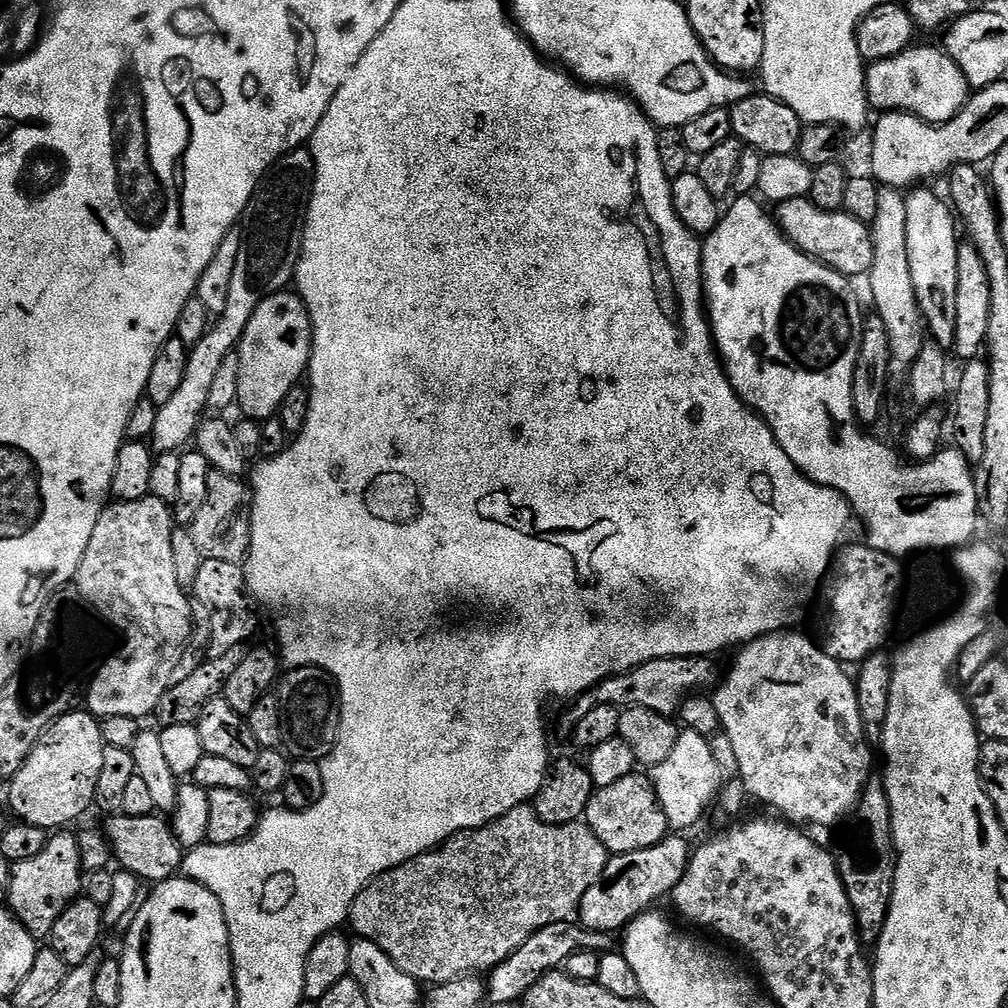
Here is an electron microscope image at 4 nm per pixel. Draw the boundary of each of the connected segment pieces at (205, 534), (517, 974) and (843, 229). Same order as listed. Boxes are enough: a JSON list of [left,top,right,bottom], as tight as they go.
[[189,471,252,564],[486,920,613,1004],[774,196,874,278]]

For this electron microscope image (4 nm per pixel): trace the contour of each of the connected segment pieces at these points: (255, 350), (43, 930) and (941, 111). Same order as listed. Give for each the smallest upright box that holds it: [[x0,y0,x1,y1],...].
[[235,290,312,422],[7,830,82,942],[864,48,970,124]]

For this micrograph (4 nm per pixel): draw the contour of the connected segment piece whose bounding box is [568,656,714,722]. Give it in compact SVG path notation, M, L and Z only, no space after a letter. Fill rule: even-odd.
M671 656L639 664L629 672L608 677L607 680L597 684L592 691L584 693L573 703L576 705L569 710L568 716L570 721L577 722L590 713L592 708L600 704L612 704L624 708L645 708L663 716L675 717L689 696L713 687L712 662L706 656Z

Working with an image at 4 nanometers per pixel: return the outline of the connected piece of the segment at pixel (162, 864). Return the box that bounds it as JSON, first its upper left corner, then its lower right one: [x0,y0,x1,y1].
[102,814,185,885]

